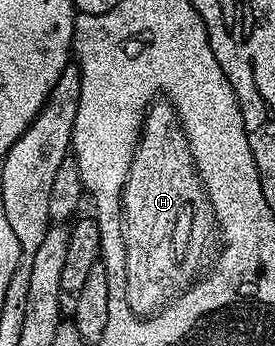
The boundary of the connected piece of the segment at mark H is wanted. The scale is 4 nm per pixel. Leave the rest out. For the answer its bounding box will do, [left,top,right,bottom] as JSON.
[120,103,216,318]

